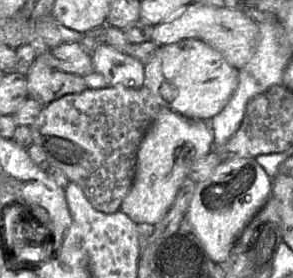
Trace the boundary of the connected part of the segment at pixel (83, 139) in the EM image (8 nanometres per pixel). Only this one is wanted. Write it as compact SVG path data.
M109 85L103 89L87 88L79 94L63 96L42 108L37 119L30 126L33 144L36 144L43 150L50 166L55 166L61 169L68 178L69 182L74 182L81 188L85 197L95 210L107 214L115 213L120 209L124 198L133 184L139 146L146 132L153 124L159 111L161 110L160 107L161 106L157 103L151 92L145 86L142 86L139 89L125 88L117 85Z

